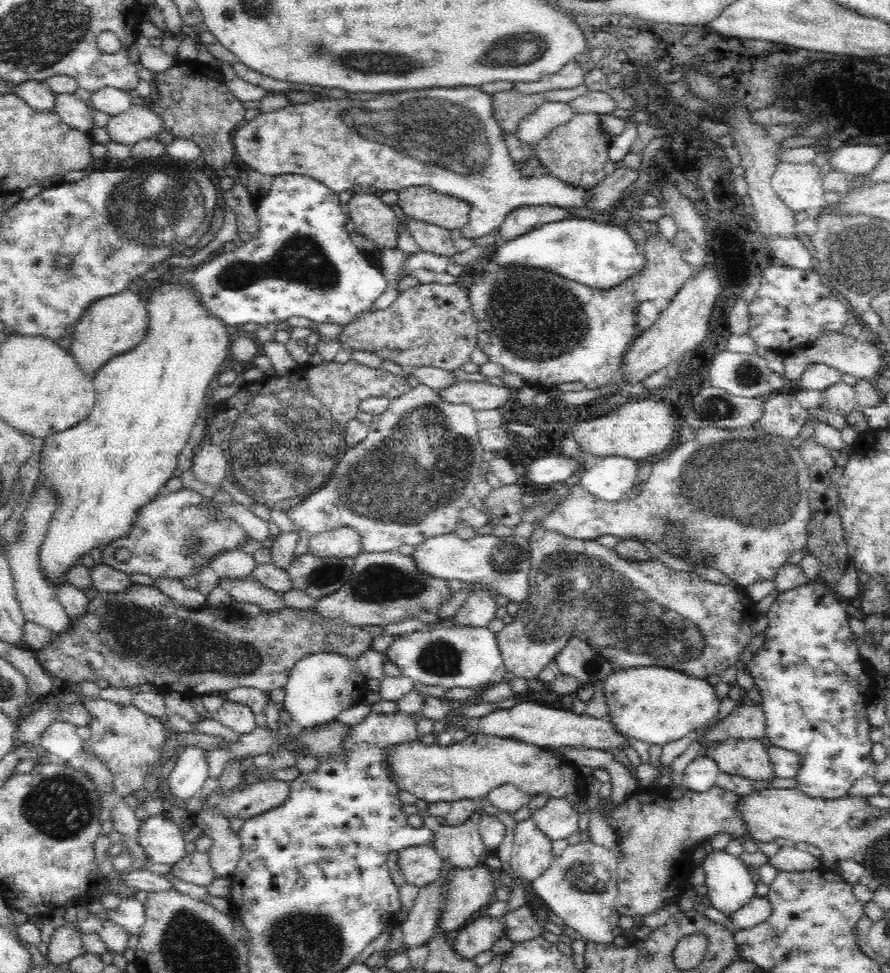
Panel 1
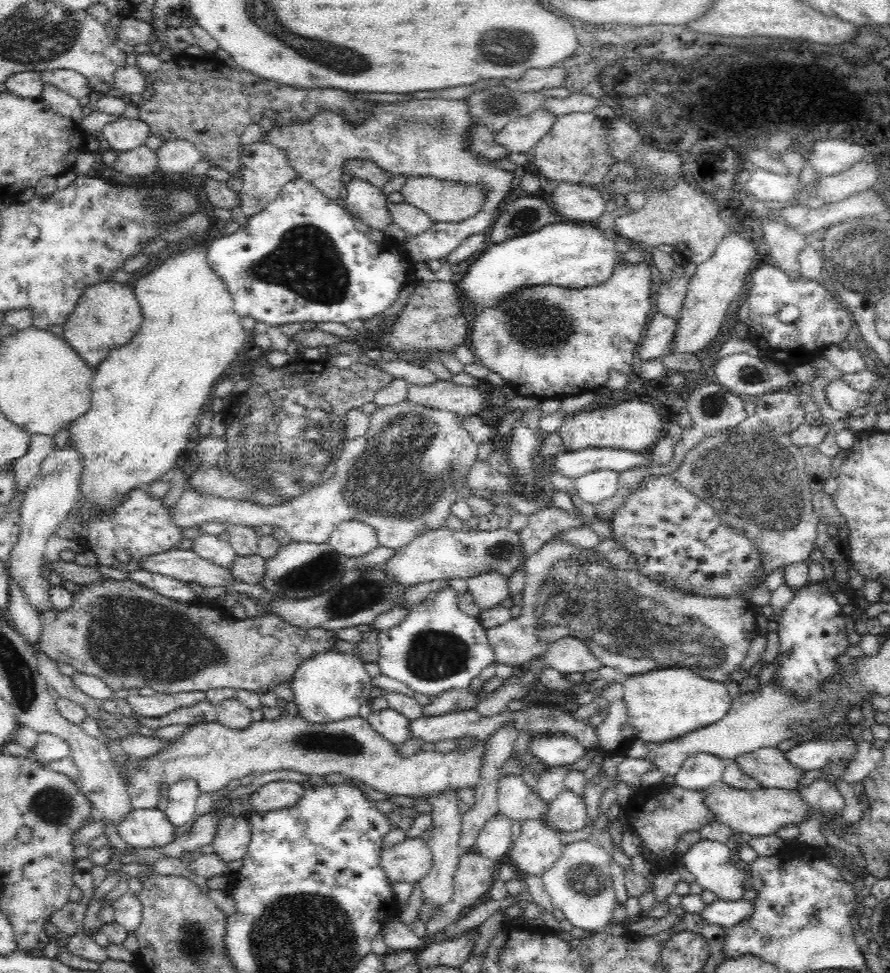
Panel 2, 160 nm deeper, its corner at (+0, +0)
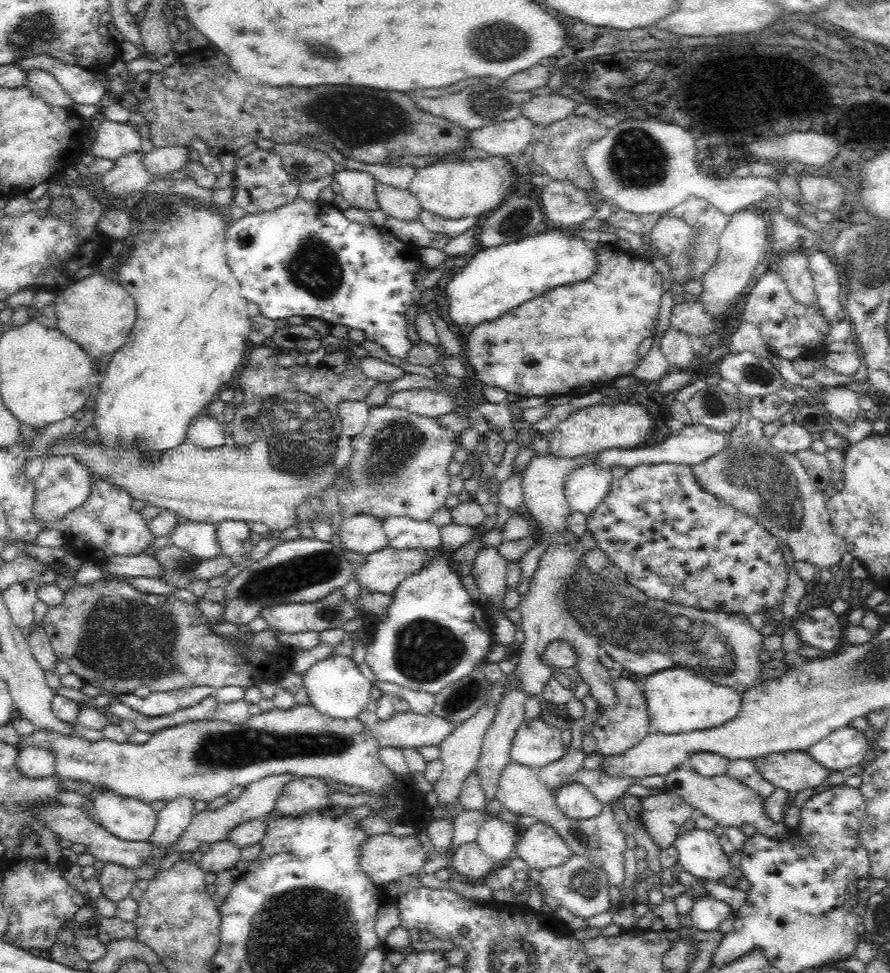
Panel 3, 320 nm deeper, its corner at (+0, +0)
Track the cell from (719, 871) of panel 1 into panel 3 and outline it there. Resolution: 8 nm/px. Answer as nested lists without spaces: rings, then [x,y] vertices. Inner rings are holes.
[[[678,828],[673,845],[678,851],[680,864],[684,871],[696,879],[719,880],[722,877],[733,877],[735,868],[731,868],[728,855],[722,851],[718,837],[712,831],[701,828]]]

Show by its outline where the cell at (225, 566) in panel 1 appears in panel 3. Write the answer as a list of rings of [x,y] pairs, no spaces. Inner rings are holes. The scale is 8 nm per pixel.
[[[186,520],[176,522],[168,532],[170,544],[192,553],[198,558],[212,558],[220,555],[220,547],[216,543],[216,529],[212,523]]]

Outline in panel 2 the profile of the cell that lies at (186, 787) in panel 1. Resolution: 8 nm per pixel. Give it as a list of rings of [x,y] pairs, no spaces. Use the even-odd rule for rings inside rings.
[[[181,780],[173,784],[167,792],[169,799],[164,815],[174,828],[183,827],[186,822],[192,821],[196,816],[196,800],[201,795],[196,787],[196,781]]]

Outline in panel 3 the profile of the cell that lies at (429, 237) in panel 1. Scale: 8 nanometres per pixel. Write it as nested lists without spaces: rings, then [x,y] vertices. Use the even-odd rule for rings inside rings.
[[[377,183],[374,196],[378,208],[385,212],[385,216],[394,216],[400,220],[416,220],[420,214],[420,203],[409,189],[396,189],[383,183]]]

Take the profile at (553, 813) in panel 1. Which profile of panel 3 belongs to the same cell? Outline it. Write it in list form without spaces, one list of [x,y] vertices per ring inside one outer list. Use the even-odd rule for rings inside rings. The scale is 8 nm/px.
[[[580,783],[562,787],[557,792],[555,801],[566,816],[582,820],[598,816],[605,804]]]

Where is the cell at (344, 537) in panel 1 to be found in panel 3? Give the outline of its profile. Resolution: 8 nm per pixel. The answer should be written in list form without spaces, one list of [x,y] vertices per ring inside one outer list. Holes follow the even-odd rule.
[[[371,514],[346,515],[339,527],[343,546],[360,554],[370,554],[387,547],[383,520]]]

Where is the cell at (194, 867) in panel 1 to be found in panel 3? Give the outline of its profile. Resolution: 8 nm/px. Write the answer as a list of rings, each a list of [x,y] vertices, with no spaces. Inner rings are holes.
[[[227,838],[224,840],[216,840],[203,853],[199,860],[200,868],[206,873],[218,873],[235,868],[236,864],[241,860],[242,850],[243,848],[236,846],[236,844]]]

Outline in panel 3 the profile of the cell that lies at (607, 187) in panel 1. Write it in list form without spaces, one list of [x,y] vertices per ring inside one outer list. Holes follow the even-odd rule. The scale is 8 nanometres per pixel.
[[[549,180],[548,186],[542,192],[542,213],[551,228],[572,231],[577,225],[580,225],[584,220],[591,219],[594,214],[594,207],[588,203],[588,198],[584,191],[574,187],[566,180]]]

